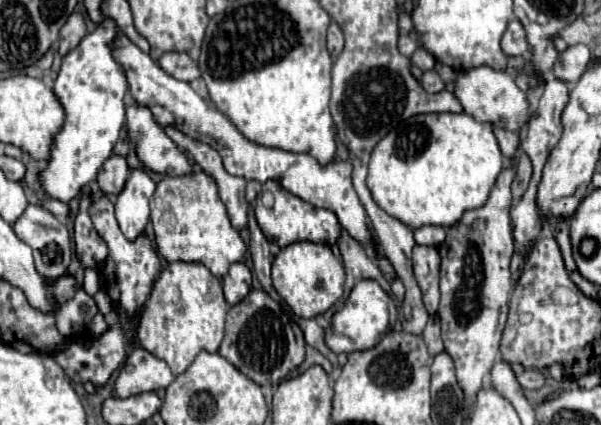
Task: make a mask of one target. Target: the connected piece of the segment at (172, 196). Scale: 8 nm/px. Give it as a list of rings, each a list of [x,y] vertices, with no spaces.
[[[205,171],[171,177],[163,175],[149,201],[151,223],[159,253],[169,261],[195,261],[203,263],[215,277],[223,277],[231,263],[241,261],[247,247],[239,231],[231,225],[227,209],[219,199],[217,183]]]

